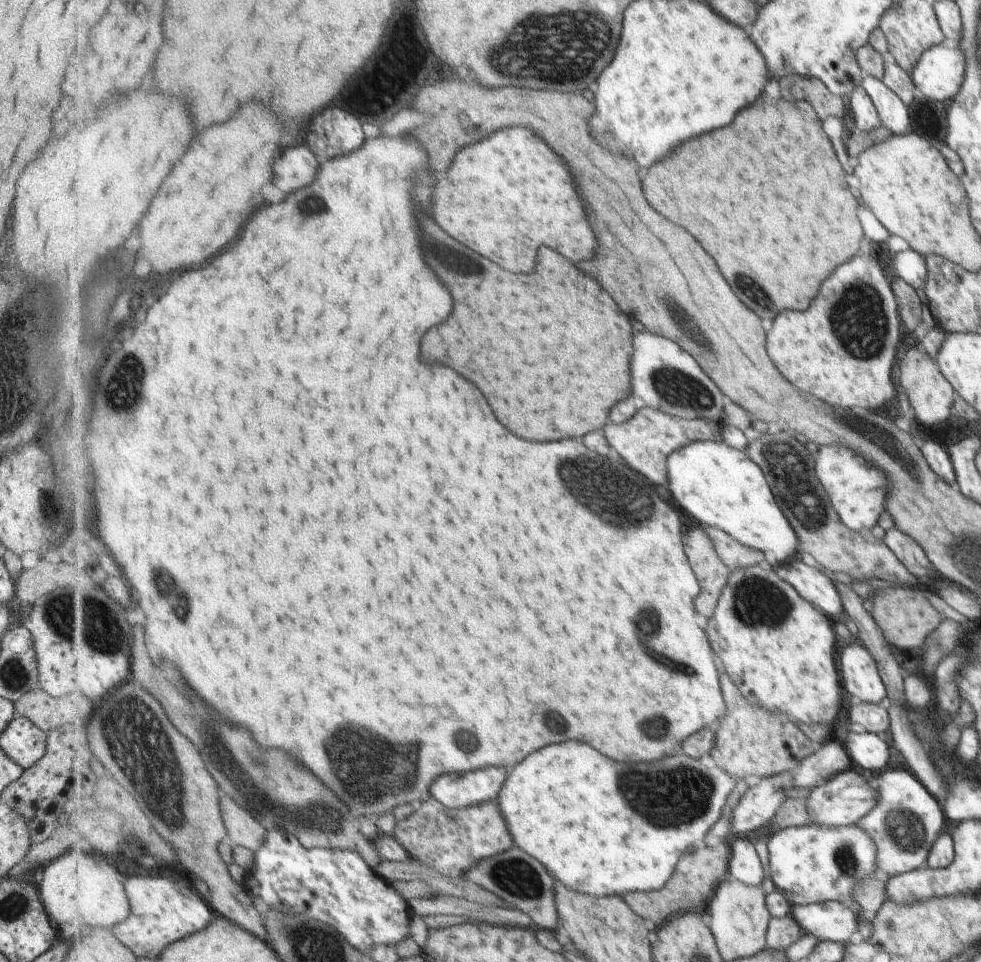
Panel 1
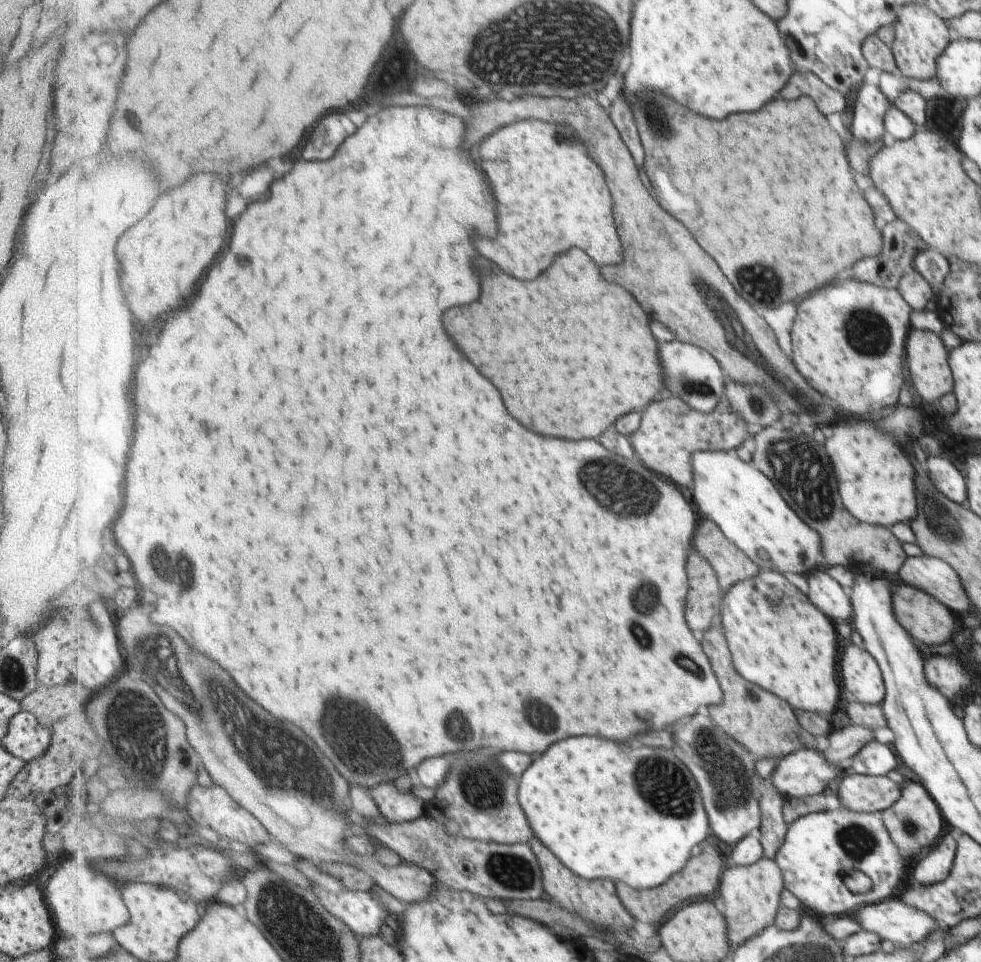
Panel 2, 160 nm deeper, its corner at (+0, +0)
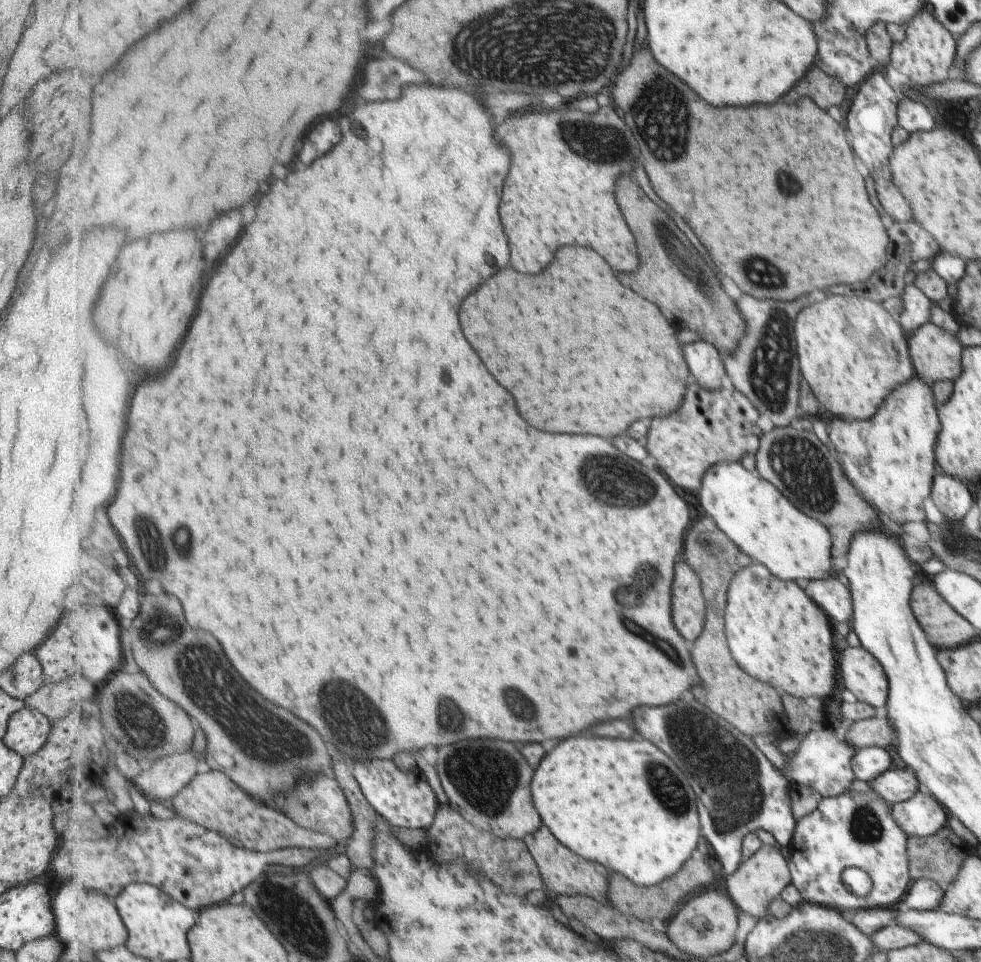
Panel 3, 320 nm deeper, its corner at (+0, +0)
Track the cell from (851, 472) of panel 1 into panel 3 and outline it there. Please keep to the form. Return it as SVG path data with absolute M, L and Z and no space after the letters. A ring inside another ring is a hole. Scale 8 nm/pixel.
M917 375L911 381L897 385L885 406L869 420L837 420L829 440L845 466L848 482L852 483L873 508L888 516L895 524L923 522L923 500L929 496L935 472L936 438L940 434L939 413L933 406L932 388Z

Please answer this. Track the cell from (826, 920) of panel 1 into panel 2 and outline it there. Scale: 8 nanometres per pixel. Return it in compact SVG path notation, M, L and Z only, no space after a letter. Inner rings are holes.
M889 899L876 904L867 904L861 906L858 910L849 912L849 918L859 924L859 931L875 934L881 940L902 946L910 946L913 943L921 943L925 936L929 936L935 930L946 929L941 924L935 922L929 914L905 906L899 899Z

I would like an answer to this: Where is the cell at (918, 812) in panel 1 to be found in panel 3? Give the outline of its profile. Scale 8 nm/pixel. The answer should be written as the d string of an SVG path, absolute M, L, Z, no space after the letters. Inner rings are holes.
M917 792L904 801L891 805L892 817L907 836L928 837L945 824L945 814L933 795Z

